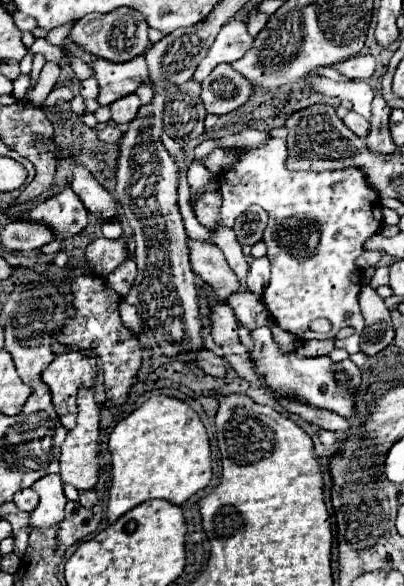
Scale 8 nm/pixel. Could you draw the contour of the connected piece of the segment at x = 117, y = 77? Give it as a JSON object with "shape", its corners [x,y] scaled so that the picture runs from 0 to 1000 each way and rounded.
{"shape":[[[356,96],[322,102],[312,109],[272,109],[267,102],[233,102],[233,133],[248,143],[243,174],[277,177],[292,167],[332,160],[347,143],[376,143],[366,133],[366,113]]]}

